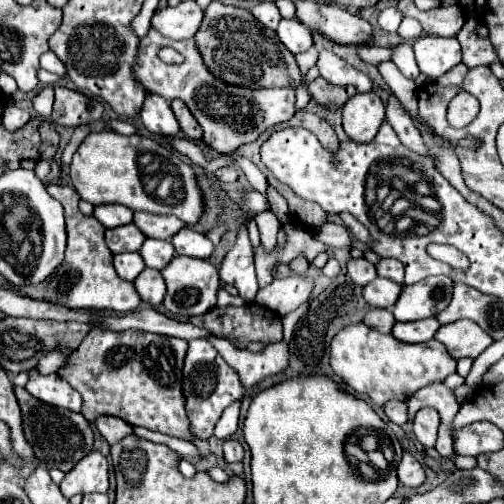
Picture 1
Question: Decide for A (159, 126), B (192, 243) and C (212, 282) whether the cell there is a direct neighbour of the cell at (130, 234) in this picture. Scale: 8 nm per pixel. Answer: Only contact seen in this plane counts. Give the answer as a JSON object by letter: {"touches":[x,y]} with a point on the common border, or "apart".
{"A":"apart","B":"apart","C":"apart"}

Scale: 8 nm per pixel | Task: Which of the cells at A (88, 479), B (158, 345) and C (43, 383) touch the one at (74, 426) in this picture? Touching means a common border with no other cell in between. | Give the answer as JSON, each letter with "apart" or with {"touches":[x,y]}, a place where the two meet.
{"A":{"touches":[78,461]},"B":{"touches":[85,418]},"C":{"touches":[49,404]}}

